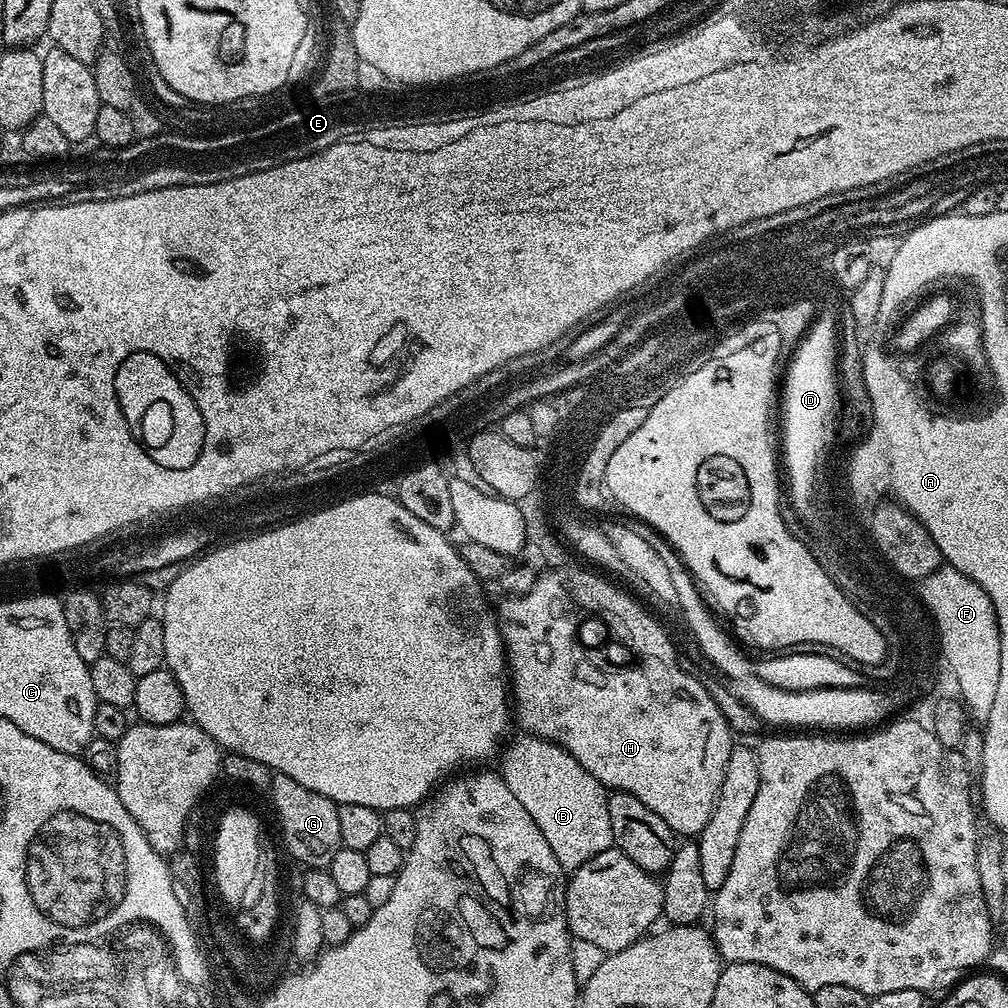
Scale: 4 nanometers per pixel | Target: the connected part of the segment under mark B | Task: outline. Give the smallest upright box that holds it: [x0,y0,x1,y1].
[510,738,613,870]

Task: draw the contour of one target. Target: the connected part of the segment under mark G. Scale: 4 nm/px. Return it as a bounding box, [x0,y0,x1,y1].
[270,772,342,869]

